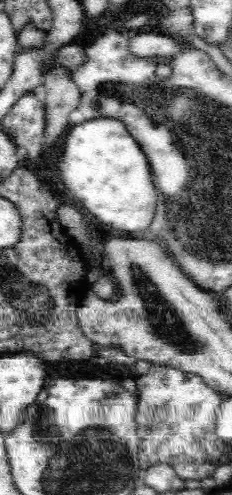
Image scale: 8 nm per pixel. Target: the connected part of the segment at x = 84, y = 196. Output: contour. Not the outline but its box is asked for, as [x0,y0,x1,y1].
[57,117,157,231]

